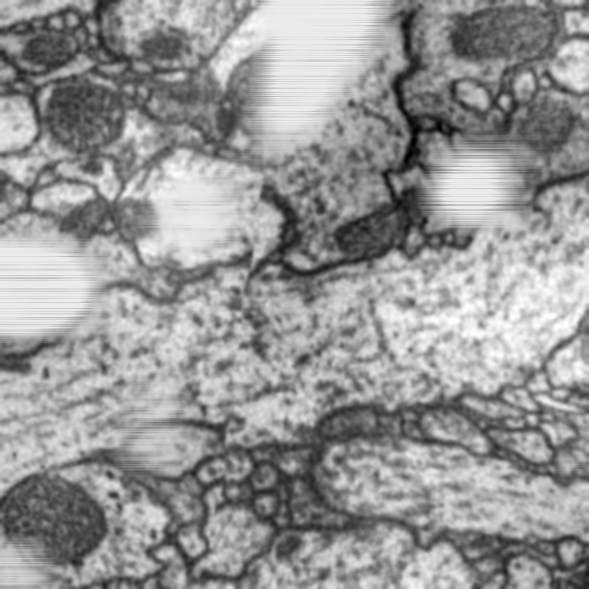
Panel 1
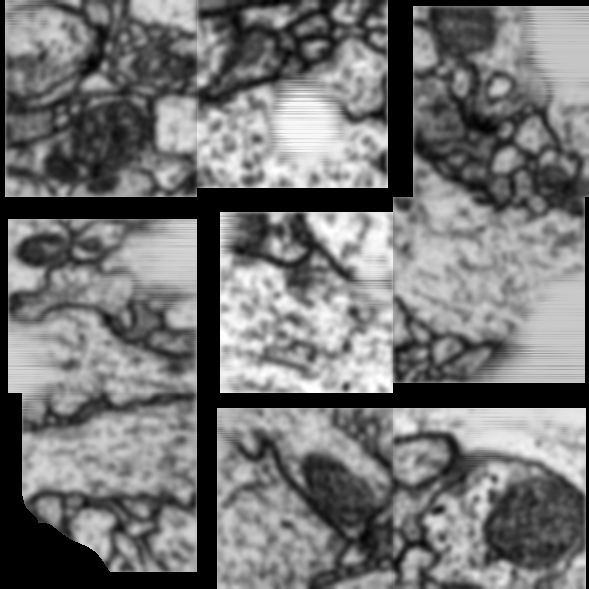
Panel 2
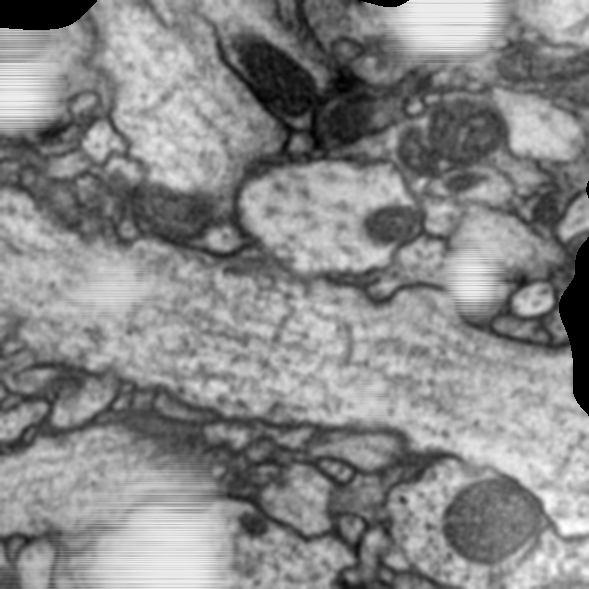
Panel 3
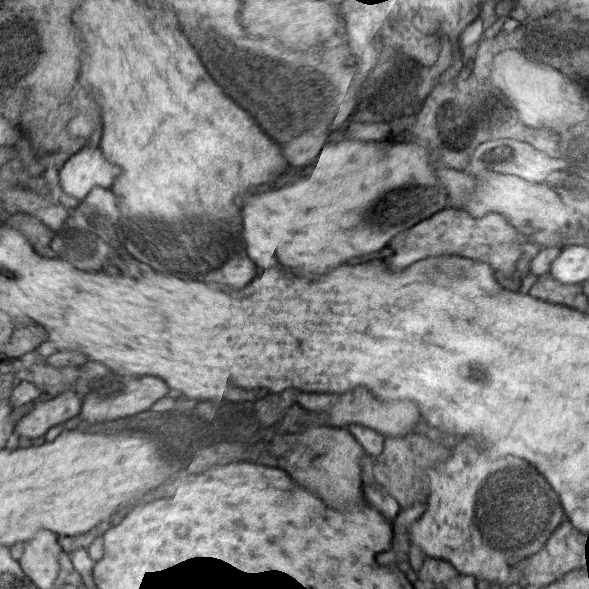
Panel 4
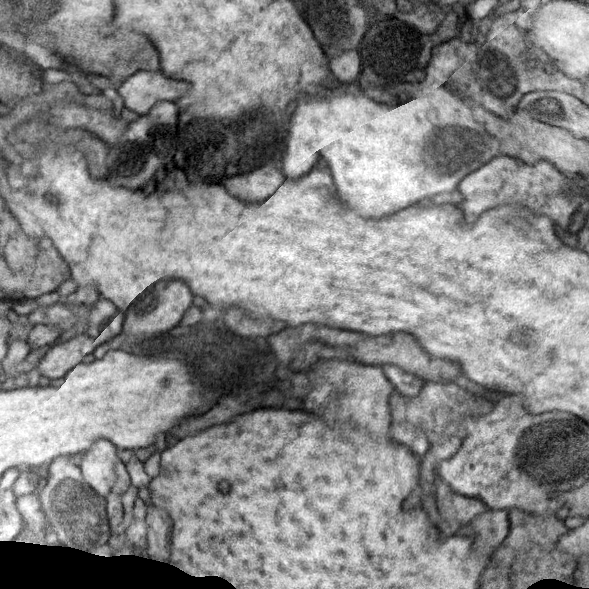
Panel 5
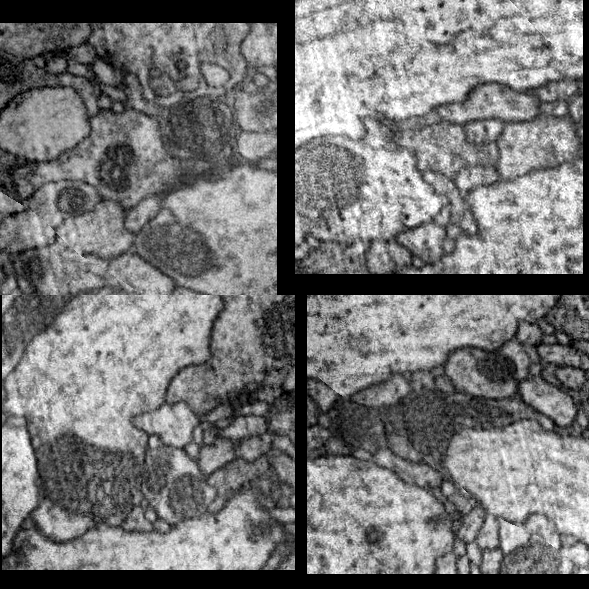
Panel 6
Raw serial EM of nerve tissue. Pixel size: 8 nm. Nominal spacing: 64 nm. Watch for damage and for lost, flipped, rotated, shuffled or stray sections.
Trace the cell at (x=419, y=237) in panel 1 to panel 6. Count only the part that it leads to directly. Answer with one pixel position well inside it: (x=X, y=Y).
(x=134, y=521)

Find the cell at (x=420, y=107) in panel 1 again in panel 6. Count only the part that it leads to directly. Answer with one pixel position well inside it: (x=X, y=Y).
(x=268, y=298)

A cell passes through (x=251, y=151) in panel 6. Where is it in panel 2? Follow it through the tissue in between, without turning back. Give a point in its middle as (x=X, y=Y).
(x=357, y=554)

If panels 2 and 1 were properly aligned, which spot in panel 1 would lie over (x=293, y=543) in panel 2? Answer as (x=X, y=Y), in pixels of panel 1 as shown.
(x=296, y=147)

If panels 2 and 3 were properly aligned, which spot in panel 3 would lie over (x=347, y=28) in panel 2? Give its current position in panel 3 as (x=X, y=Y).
(x=297, y=455)

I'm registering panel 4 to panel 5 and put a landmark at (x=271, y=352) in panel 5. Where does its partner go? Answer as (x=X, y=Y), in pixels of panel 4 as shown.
(x=256, y=414)

